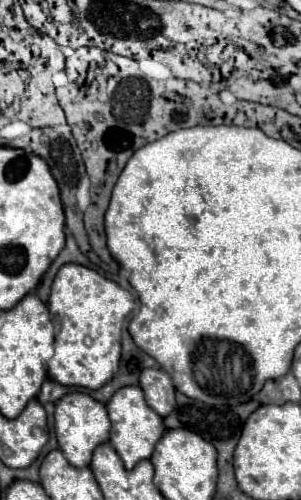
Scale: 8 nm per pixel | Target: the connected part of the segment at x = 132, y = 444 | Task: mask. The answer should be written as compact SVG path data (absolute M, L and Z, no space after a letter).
M124 386L120 388L112 400L106 404L108 408L108 416L112 422L112 430L110 430L110 444L116 450L116 454L122 458L124 468L132 470L140 460L146 460L152 456L156 442L162 438L162 434L166 432L162 418L150 410L150 406L146 406L144 394L140 386Z

